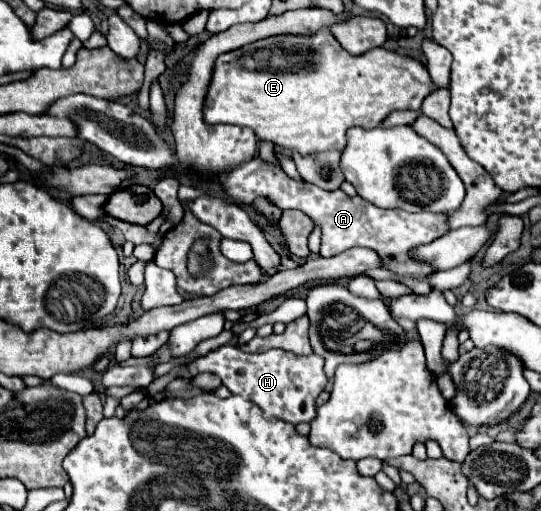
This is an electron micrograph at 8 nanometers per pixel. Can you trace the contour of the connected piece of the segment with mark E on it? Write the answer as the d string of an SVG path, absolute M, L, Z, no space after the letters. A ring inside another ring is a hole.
M322 28L314 36L272 36L258 40L234 52L220 54L214 62L208 94L204 100L204 122L238 124L254 130L260 142L306 154L342 150L346 130L352 126L376 128L392 110L418 110L422 100L436 90L426 66L418 60L400 56L384 48L372 48L366 54L352 56L336 40L332 44L330 30Z

